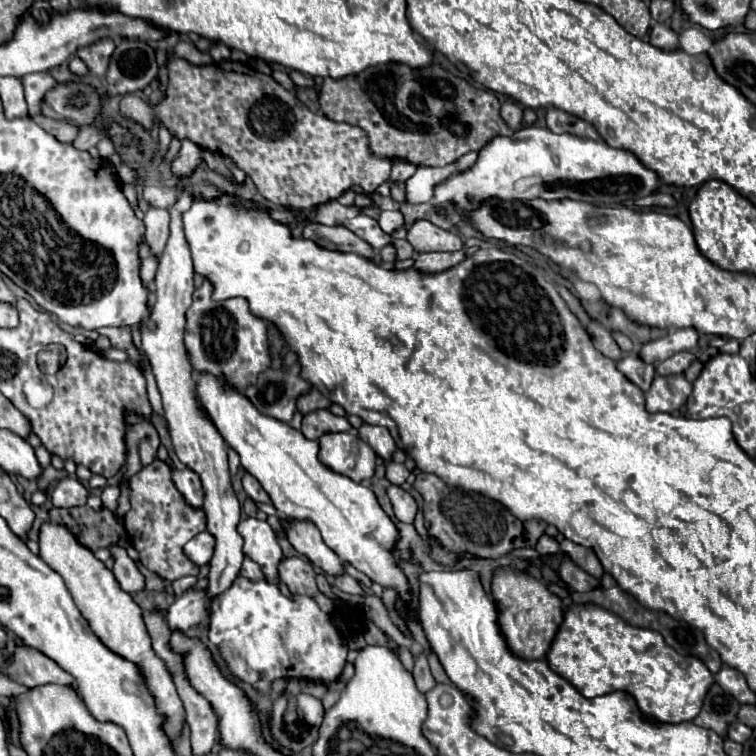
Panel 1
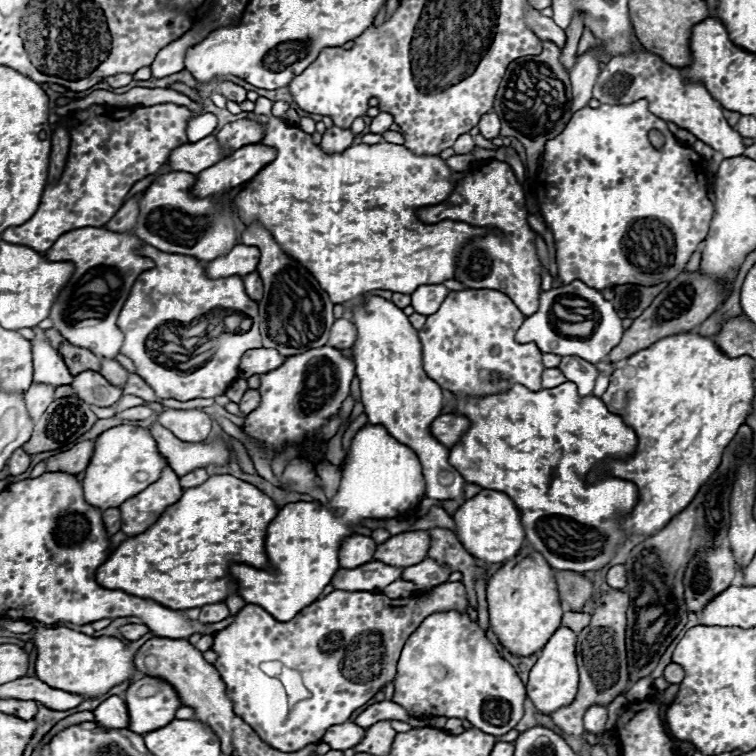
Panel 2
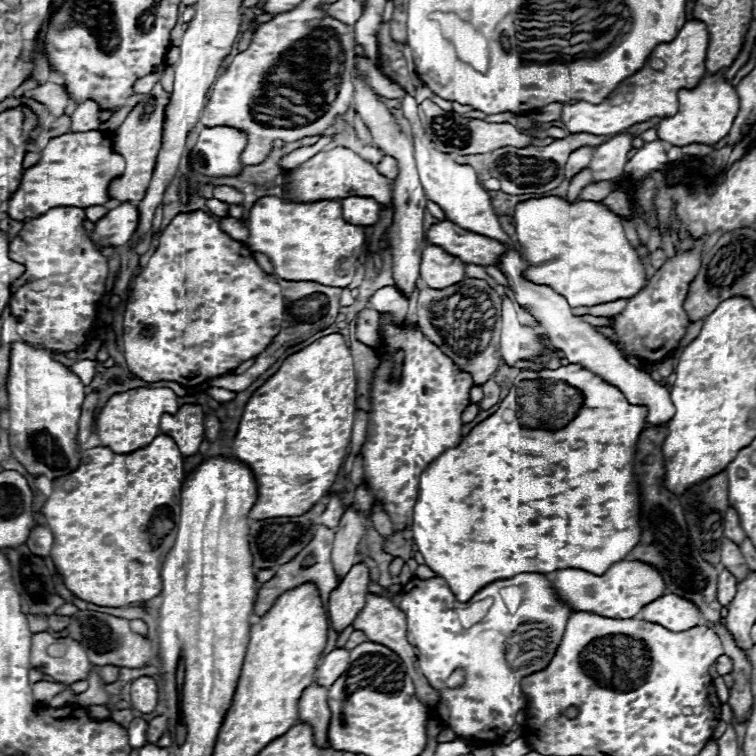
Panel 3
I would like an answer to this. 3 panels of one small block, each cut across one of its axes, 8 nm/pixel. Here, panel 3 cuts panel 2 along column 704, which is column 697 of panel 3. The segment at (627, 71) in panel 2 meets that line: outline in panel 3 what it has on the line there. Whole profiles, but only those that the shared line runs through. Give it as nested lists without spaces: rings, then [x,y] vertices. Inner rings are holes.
[[[706,74],[698,88],[694,90],[680,90],[678,92],[678,112],[670,118],[662,118],[658,124],[658,138],[664,142],[670,142],[672,146],[688,146],[688,144],[708,144],[714,146],[720,142],[732,128],[732,122],[738,114],[740,100],[736,94],[736,88],[732,88],[726,82],[716,84],[714,74]]]

